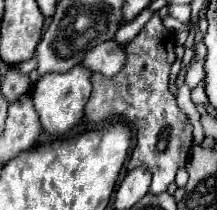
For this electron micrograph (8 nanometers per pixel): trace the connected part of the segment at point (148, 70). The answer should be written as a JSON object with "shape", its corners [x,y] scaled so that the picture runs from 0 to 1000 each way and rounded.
{"shape":[[[700,76],[645,162],[608,181],[581,219],[581,305],[516,362],[424,352],[424,457],[396,495],[396,562],[442,590],[488,590],[516,571],[581,571],[627,610],[627,695],[608,752],[590,762],[590,810],[627,790],[673,790],[700,819],[691,924],[747,924],[783,867],[802,867],[811,810],[857,790],[885,705],[885,590],[857,543],[802,495],[783,438],[783,314],[811,286],[802,257],[802,162],[765,143],[737,76]]]}

